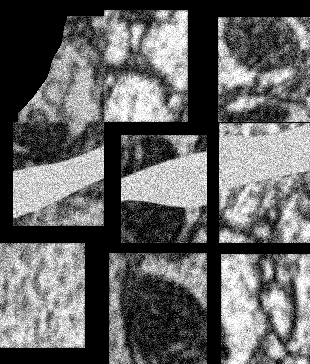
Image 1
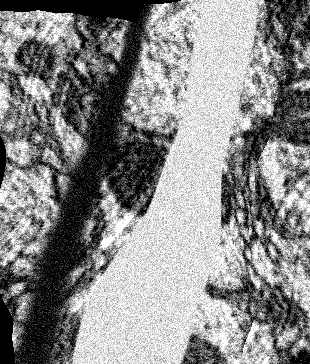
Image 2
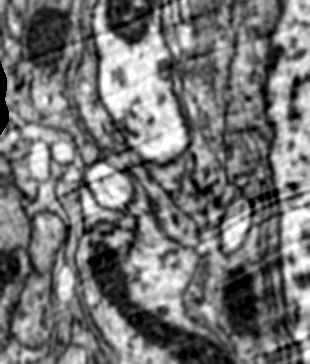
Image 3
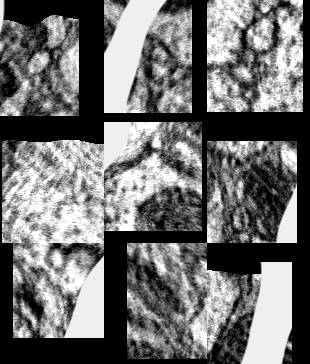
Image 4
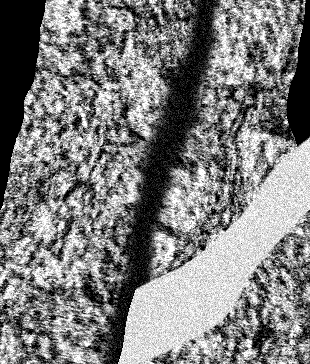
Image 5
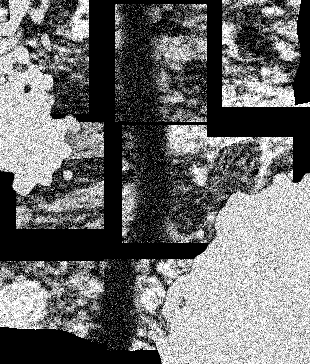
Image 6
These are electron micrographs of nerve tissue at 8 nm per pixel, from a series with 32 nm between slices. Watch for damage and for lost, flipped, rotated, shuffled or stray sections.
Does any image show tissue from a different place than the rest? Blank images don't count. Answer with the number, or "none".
3

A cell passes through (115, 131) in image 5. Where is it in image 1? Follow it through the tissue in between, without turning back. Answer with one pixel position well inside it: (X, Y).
(263, 230)

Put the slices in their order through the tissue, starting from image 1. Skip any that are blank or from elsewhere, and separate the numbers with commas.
1, 4, 2, 6, 5

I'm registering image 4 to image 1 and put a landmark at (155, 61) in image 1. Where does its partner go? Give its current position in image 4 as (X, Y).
(123, 175)

